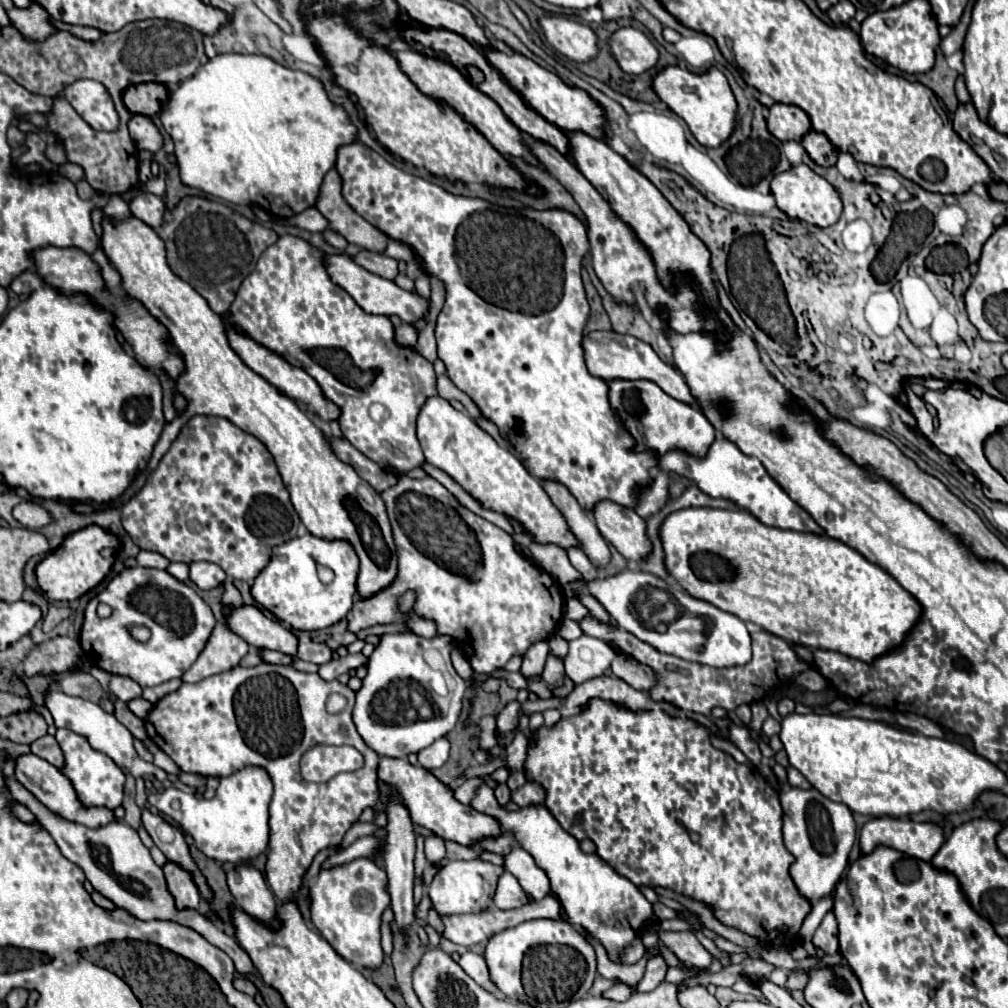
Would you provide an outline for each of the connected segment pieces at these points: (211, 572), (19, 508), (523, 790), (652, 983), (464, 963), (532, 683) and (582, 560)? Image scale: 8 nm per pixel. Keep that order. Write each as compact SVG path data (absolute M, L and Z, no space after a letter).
M194 561L190 565L190 579L200 587L200 589L214 589L218 587L224 579L226 573L216 565L208 561Z
M28 501L18 503L18 505L14 507L12 515L14 515L14 519L16 519L20 525L24 525L24 527L28 527L28 529L40 529L40 527L52 523L50 511L46 511L44 507L36 505L36 503L28 503Z
M527 782L521 788L511 792L511 801L519 807L527 807L530 805L542 804L546 792L544 789L539 789L539 785L534 782Z
M650 953L648 963L646 963L646 973L638 983L638 991L652 991L654 987L658 987L664 981L668 963L664 959L662 953Z
M466 951L460 957L460 967L482 987L488 989L490 993L496 993L496 985L492 983L490 975L488 975L488 967L486 967L486 959L474 951Z
M530 677L526 681L528 681L528 691L532 691L534 695L538 695L542 699L546 699L546 697L552 695L552 689L546 685L546 681L542 677Z
M571 547L567 553L571 564L581 573L584 581L592 581L597 577L596 568L592 565L581 548Z

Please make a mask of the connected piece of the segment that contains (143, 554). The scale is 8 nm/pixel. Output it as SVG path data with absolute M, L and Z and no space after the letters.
M140 551L138 557L136 557L136 561L142 567L156 567L156 569L166 569L170 565L170 561L164 555L152 553L152 551Z

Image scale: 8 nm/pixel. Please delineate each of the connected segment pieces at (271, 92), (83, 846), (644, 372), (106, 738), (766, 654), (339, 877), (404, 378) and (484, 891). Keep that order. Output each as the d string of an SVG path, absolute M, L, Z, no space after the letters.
M226 53L226 55L216 55L214 59L208 59L190 79L186 79L172 93L172 97L168 99L166 107L160 113L160 121L162 121L164 129L166 129L166 133L172 137L174 145L176 145L176 157L178 157L178 163L180 163L180 177L182 177L182 181L188 187L200 189L206 195L214 195L214 197L224 199L224 201L230 201L230 203L258 205L258 207L262 207L264 211L268 211L270 215L276 215L276 217L292 217L292 215L304 211L306 207L314 205L316 195L318 195L318 189L322 185L322 177L326 175L326 171L330 167L334 167L336 149L340 145L346 145L346 143L356 141L356 127L350 123L346 111L342 107L334 105L328 99L328 95L326 95L326 91L324 91L324 87L322 87L320 81L316 81L314 77L310 77L310 75L306 75L302 71L292 71L292 69L288 69L288 67L272 61L266 55Z
M14 777L6 779L6 787L10 791L10 795L24 803L40 821L40 825L44 829L48 829L50 837L56 841L56 845L60 847L62 855L72 861L74 865L78 865L86 879L92 883L92 887L108 897L118 909L124 909L128 913L132 913L132 917L140 919L140 921L150 921L150 919L164 919L164 921L176 921L180 925L186 925L190 929L194 929L196 933L200 933L204 939L208 939L212 945L220 947L222 951L226 951L234 965L236 971L246 975L246 973L254 973L252 961L246 955L246 951L236 943L234 937L228 937L218 925L214 925L210 919L206 919L202 913L198 913L196 909L176 909L176 901L172 901L172 893L168 893L168 885L164 881L164 871L162 867L158 867L154 863L154 859L150 857L150 851L144 847L144 843L140 841L138 833L126 825L124 821L110 821L108 825L102 825L100 829L88 829L80 823L72 823L66 821L54 813L50 813L30 791L26 791Z
M594 331L594 333L584 337L582 345L584 345L584 353L586 353L588 371L594 377L600 377L604 381L614 381L614 379L638 381L638 379L646 379L646 381L656 383L666 395L670 395L670 397L674 397L674 399L678 399L686 405L692 405L692 407L696 405L696 399L690 393L684 377L674 367L666 365L648 343L644 343L644 341L640 341L632 335L620 335L620 333L614 333L614 331Z
M48 689L48 691L44 693L44 705L46 705L46 709L52 713L56 727L66 727L66 729L76 731L78 735L88 737L88 743L90 743L94 749L106 753L120 769L132 773L134 777L153 775L161 782L167 779L168 775L162 769L152 765L152 763L146 763L146 761L138 759L138 753L134 751L134 745L132 745L132 733L130 733L114 715L106 713L100 705L96 705L96 703L92 703L92 701L86 701L86 699L80 699L80 697L72 697L72 695L54 691L54 689Z
M584 617L580 627L586 635L592 635L602 641L612 641L620 651L628 653L630 657L634 657L640 663L650 665L658 673L658 685L650 689L652 699L670 701L686 711L696 711L696 713L704 713L704 715L708 715L712 707L724 707L726 711L734 711L742 703L750 705L750 703L762 701L772 691L774 685L788 683L792 679L792 675L808 669L804 663L800 663L796 659L794 651L790 649L790 645L784 639L770 635L762 629L751 634L754 657L748 665L716 669L710 665L680 661L680 657L668 657L666 653L652 649L652 645L644 645L644 641L636 641L636 637L632 637L632 633L624 633L622 629L610 629L606 625L594 621L592 617Z
M356 859L330 869L322 867L314 885L308 889L308 903L312 923L338 955L358 967L376 969L382 965L380 915L390 905L388 877L384 869L368 859Z
M284 235L270 245L258 259L256 269L242 281L230 309L222 313L226 327L252 337L258 345L286 359L290 365L304 369L318 381L324 395L340 409L340 429L344 437L368 459L382 467L394 467L406 473L424 463L424 453L416 439L416 419L428 397L436 397L436 373L414 349L396 343L394 327L384 315L364 313L356 301L330 281L322 265L322 251L308 245L300 237Z
M444 857L436 863L436 875L428 887L428 895L434 901L438 913L480 913L492 905L496 879L502 875L502 867L484 861L454 861Z

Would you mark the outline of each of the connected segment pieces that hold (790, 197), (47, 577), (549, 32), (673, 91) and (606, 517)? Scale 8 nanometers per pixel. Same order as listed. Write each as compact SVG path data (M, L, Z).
M800 163L796 167L790 167L784 173L778 173L770 183L772 195L776 199L776 207L784 211L788 217L796 217L800 221L806 221L816 227L830 227L838 221L842 213L842 201L838 191L820 175L816 175L808 165Z
M98 525L84 527L72 535L68 535L54 551L50 551L36 565L36 581L48 601L74 601L82 597L86 591L94 589L110 571L114 563L114 553L118 549L118 539L100 529Z
M546 15L538 19L546 41L572 61L590 61L596 57L596 35L590 27L570 21L562 15Z
M666 65L662 71L658 71L652 79L652 87L656 95L676 113L680 115L692 135L698 139L704 147L718 147L722 141L726 141L734 129L734 115L736 115L736 99L732 95L732 89L726 81L726 77L716 69L708 69L704 73L692 73L688 69L682 69L680 65Z
M598 501L590 515L602 537L612 543L628 561L640 561L640 557L650 551L650 543L644 533L644 519L632 509L616 505L614 501Z

